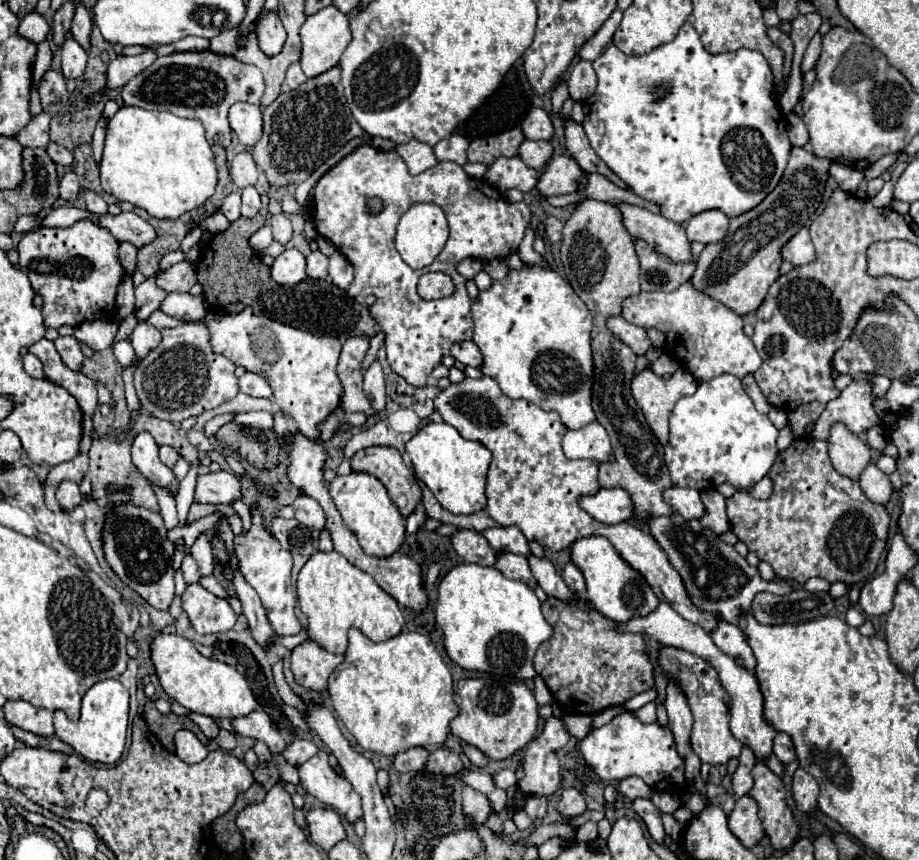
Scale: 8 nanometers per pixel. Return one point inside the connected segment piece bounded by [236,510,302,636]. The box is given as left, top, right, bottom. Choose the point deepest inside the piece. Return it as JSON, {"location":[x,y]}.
{"location":[266,565]}

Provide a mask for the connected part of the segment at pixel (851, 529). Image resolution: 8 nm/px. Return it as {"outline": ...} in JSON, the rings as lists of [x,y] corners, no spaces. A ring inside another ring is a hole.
{"outline":[[[812,436],[794,440],[786,450],[778,452],[774,466],[768,472],[768,478],[774,486],[768,500],[754,500],[748,492],[738,490],[730,500],[726,500],[726,506],[732,532],[748,546],[748,550],[756,552],[760,560],[768,562],[778,578],[792,580],[804,586],[808,578],[818,576],[828,582],[844,582],[846,586],[852,586],[866,582],[874,576],[880,554],[886,548],[890,516],[882,504],[870,502],[864,496],[856,480],[842,476],[832,468],[832,462],[828,460],[828,444],[824,440],[816,440]],[[830,490],[838,490],[838,496],[842,494],[844,500],[826,504]]]}

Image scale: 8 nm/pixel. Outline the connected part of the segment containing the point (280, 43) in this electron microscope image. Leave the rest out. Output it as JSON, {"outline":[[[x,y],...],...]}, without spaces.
{"outline":[[[260,14],[260,22],[256,22],[258,46],[266,56],[276,56],[282,52],[286,42],[286,30],[276,14]]]}

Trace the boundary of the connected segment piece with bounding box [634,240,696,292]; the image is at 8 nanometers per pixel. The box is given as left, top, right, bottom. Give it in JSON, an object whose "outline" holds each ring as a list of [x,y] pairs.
{"outline":[[[634,240],[636,254],[640,258],[640,284],[642,290],[664,290],[672,292],[688,282],[696,270],[696,262],[676,264],[666,256],[658,254],[654,248],[644,244],[644,240]]]}

